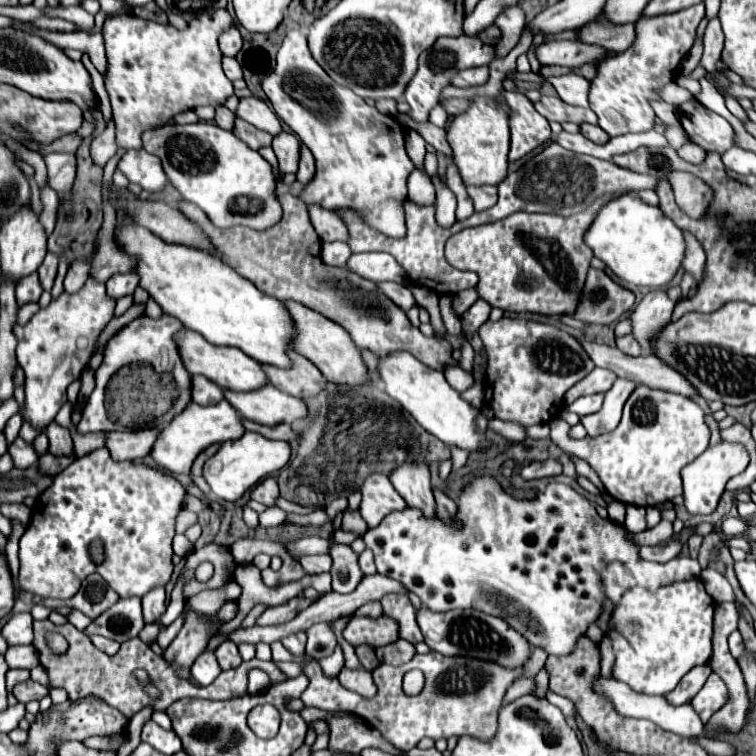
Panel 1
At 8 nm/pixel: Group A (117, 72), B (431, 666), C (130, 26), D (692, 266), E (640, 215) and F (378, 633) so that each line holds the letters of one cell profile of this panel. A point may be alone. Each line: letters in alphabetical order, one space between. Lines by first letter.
A C
B
D
E
F

